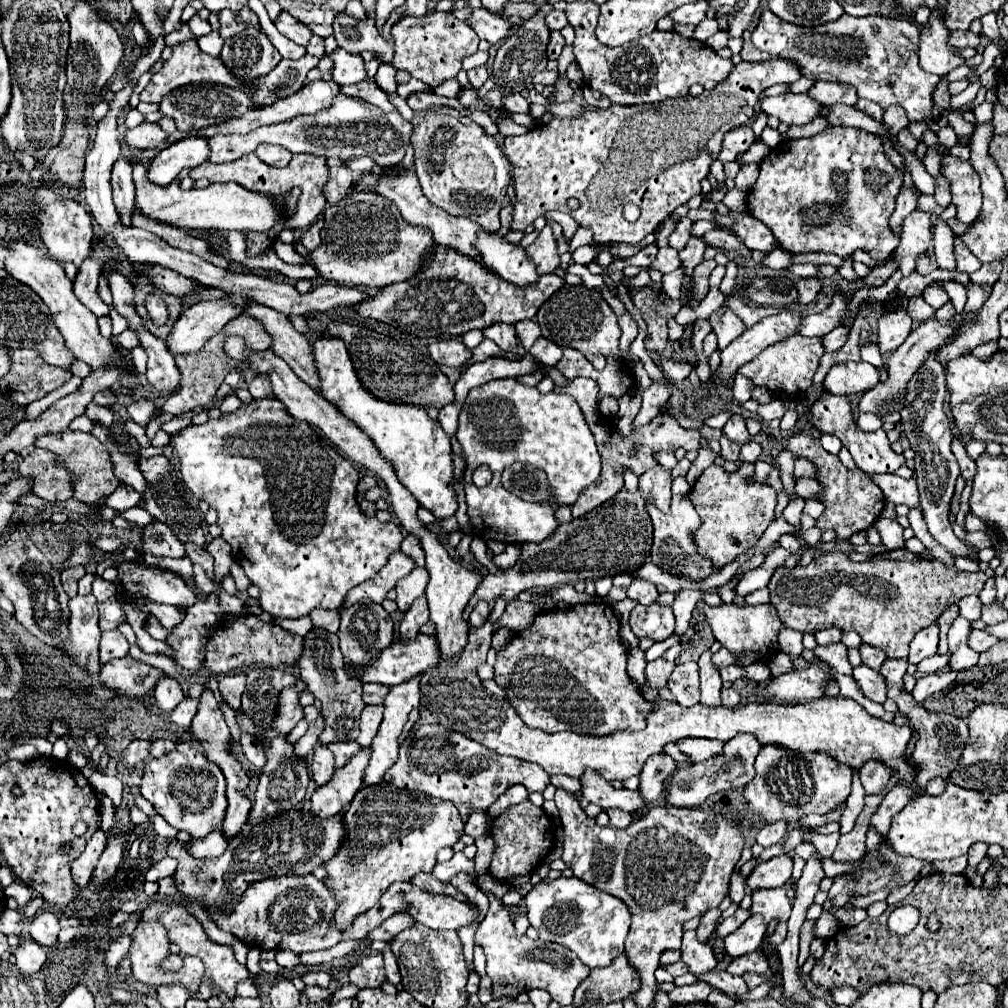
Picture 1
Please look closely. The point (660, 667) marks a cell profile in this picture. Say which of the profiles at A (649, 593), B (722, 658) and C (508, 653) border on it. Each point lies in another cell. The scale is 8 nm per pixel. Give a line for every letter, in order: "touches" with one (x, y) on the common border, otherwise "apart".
A: apart
B: apart
C: touches (644, 697)

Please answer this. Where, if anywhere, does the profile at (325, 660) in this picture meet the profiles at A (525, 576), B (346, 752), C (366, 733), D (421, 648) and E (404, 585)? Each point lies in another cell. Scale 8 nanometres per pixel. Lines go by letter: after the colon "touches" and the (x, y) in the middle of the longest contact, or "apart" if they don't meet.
A: apart
B: touches (340, 741)
C: touches (359, 722)
D: touches (350, 675)
E: apart

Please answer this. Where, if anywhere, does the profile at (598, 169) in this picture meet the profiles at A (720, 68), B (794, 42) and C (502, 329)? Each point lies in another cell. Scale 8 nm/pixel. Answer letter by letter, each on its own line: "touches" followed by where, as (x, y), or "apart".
A: touches (649, 102)
B: touches (790, 61)
C: apart

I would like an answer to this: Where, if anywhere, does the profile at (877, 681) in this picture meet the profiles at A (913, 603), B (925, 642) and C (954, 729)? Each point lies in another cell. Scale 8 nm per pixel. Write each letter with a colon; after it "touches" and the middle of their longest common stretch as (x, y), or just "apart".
A: apart
B: apart
C: touches (886, 683)

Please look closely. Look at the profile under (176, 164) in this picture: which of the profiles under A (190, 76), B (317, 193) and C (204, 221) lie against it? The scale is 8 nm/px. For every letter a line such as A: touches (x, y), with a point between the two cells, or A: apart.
A: apart
B: touches (200, 165)
C: touches (157, 184)

